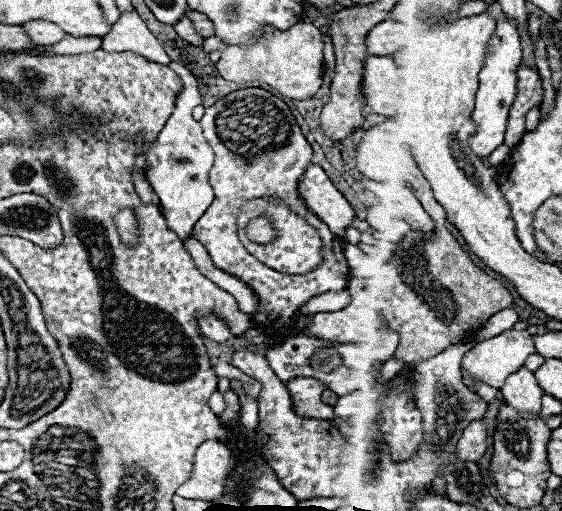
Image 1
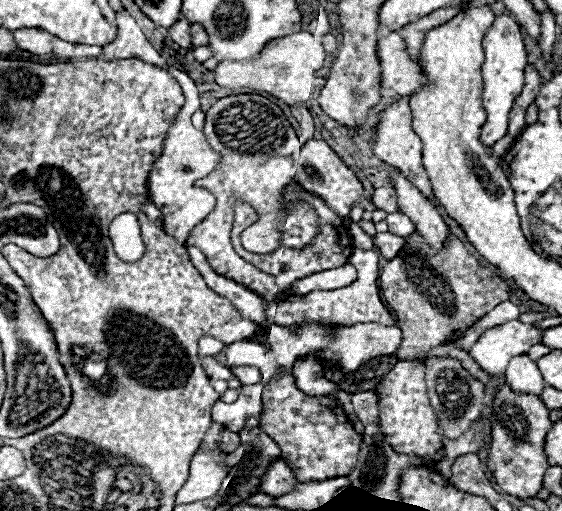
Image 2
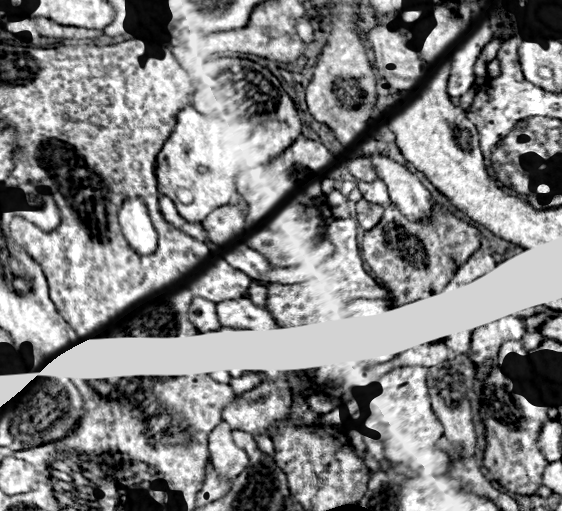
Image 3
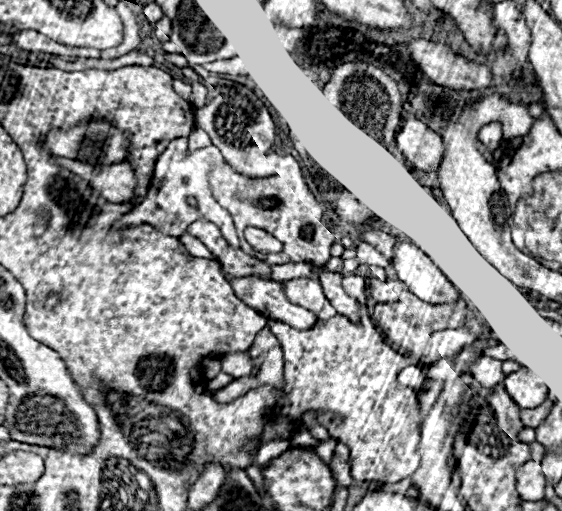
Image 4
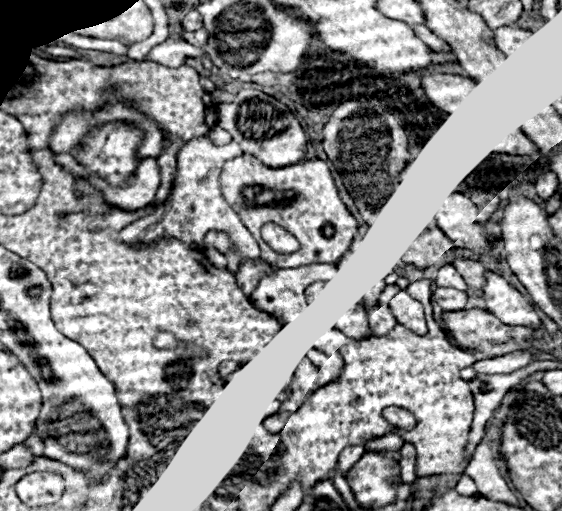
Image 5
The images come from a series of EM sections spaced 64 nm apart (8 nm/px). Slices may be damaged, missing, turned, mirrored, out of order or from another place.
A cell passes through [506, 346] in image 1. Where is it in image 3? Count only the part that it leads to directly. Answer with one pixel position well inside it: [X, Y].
[485, 344]

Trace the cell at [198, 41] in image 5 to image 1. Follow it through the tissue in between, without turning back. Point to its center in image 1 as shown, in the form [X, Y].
[204, 26]

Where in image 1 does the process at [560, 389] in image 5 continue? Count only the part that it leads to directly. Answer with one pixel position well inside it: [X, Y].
[522, 391]

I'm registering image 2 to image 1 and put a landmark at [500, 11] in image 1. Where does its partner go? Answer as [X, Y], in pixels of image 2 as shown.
[503, 2]

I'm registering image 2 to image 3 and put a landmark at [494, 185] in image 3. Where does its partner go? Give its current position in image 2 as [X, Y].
[525, 249]

